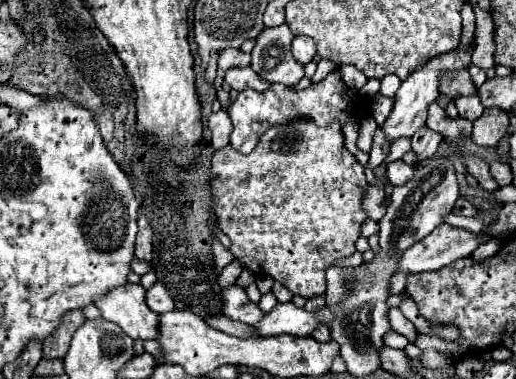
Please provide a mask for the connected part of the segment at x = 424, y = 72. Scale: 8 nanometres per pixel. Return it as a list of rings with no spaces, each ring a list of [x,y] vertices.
[[[472,43],[466,45],[464,49],[454,49],[450,53],[442,53],[436,55],[432,59],[428,59],[426,63],[418,65],[414,69],[412,75],[408,75],[408,79],[402,83],[402,87],[396,93],[396,101],[394,101],[394,109],[388,115],[386,123],[384,123],[384,133],[390,141],[394,141],[396,137],[412,137],[414,131],[418,131],[418,127],[422,127],[422,123],[426,123],[426,113],[428,113],[428,105],[434,103],[440,95],[440,75],[444,71],[458,71],[458,69],[468,69],[470,67],[470,57],[472,57]]]

